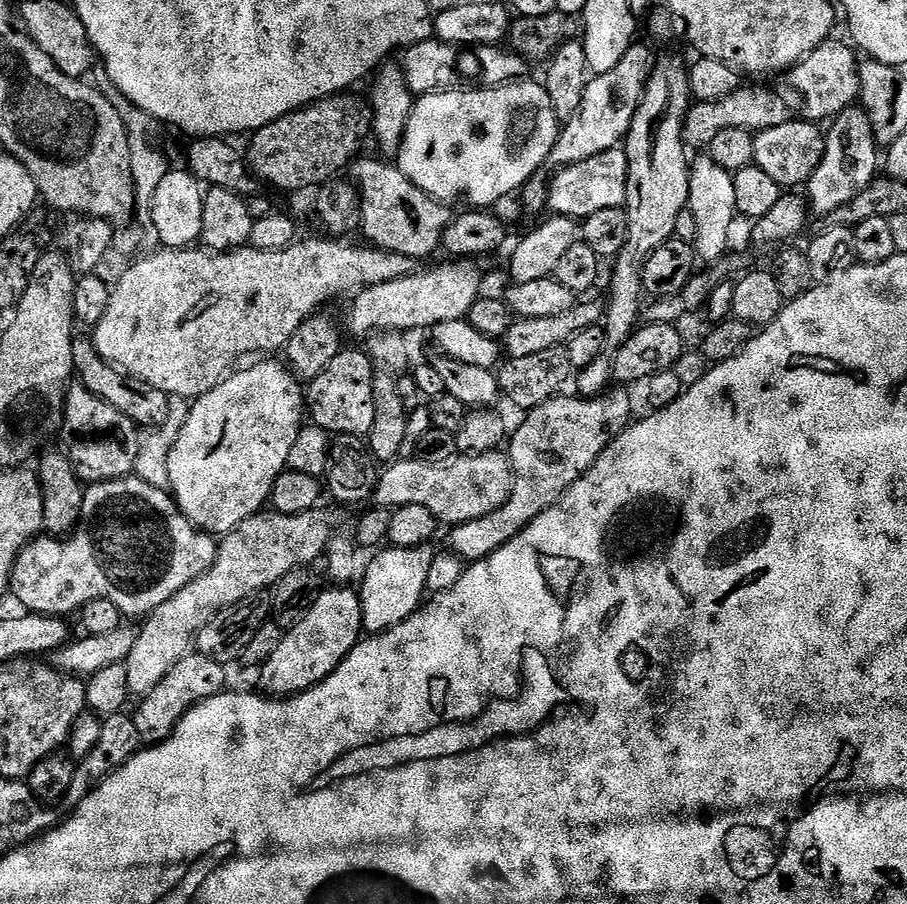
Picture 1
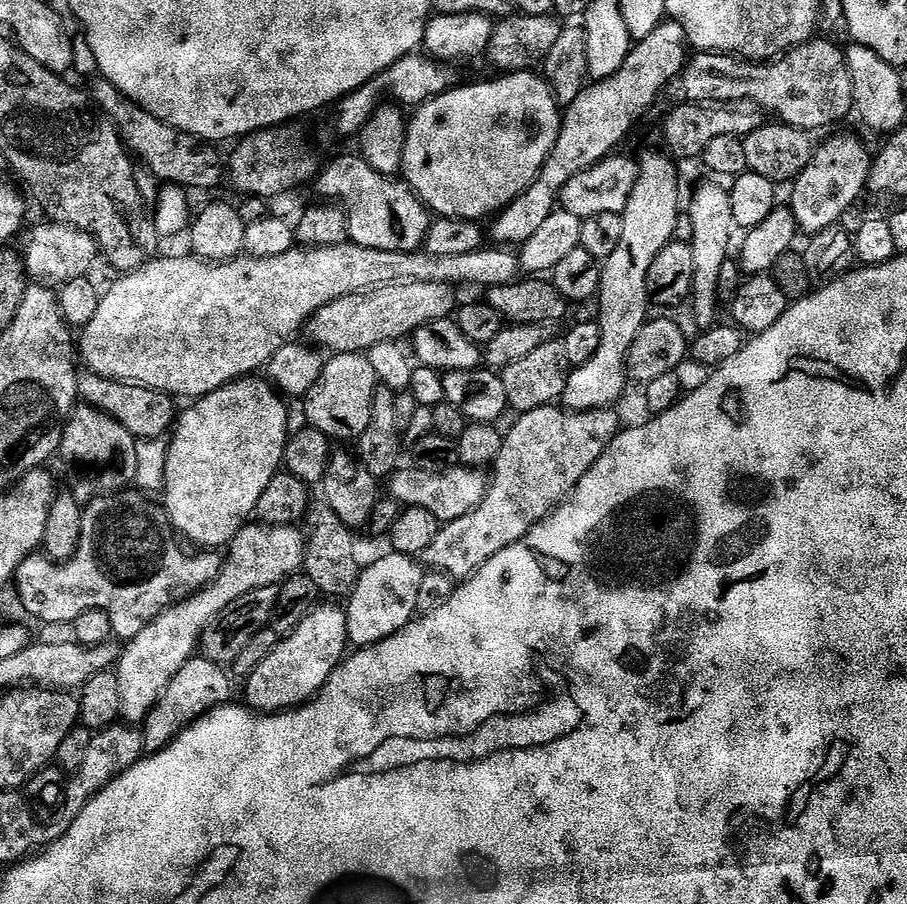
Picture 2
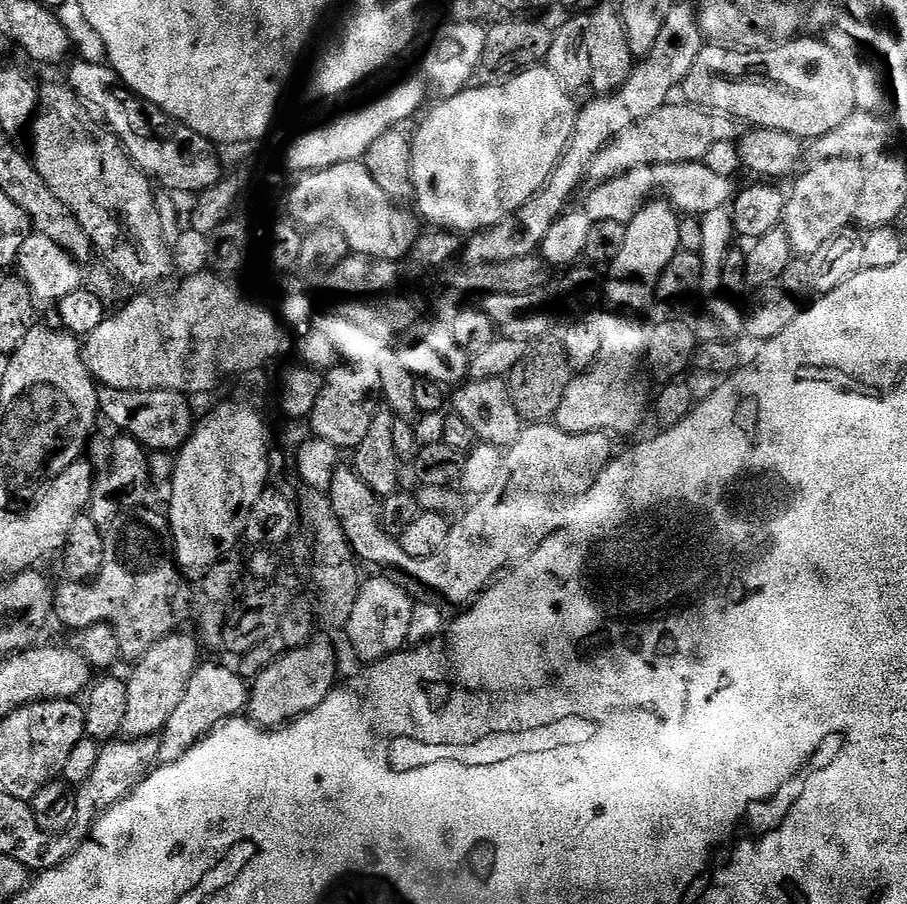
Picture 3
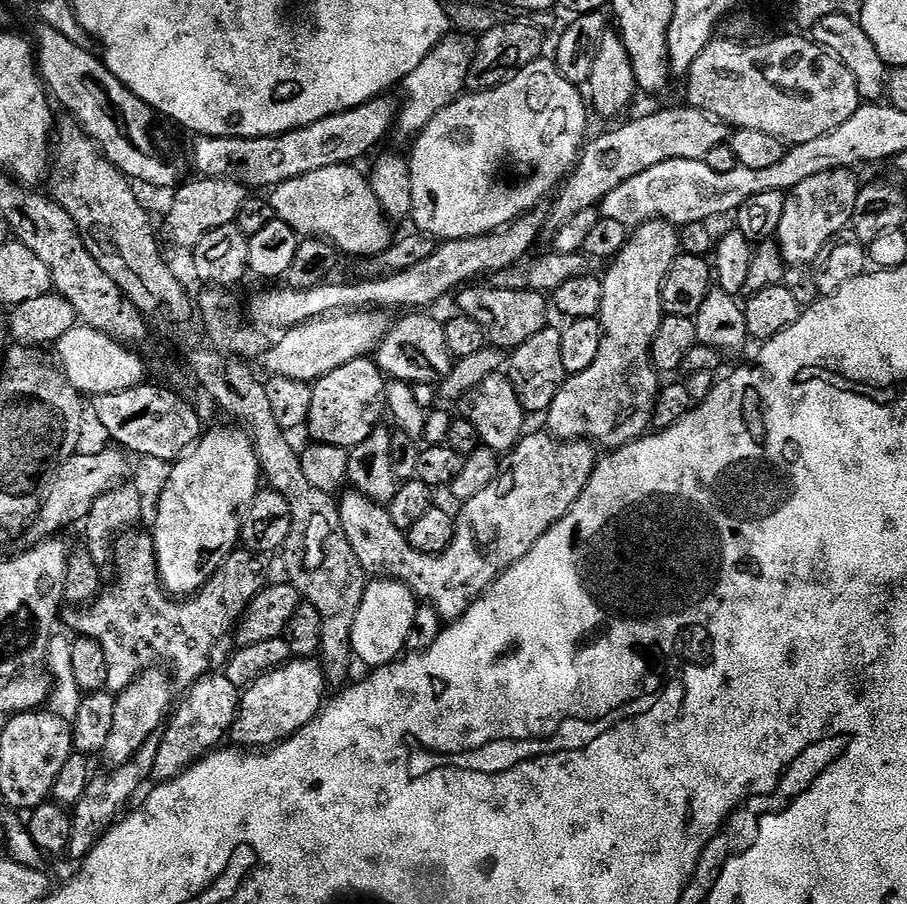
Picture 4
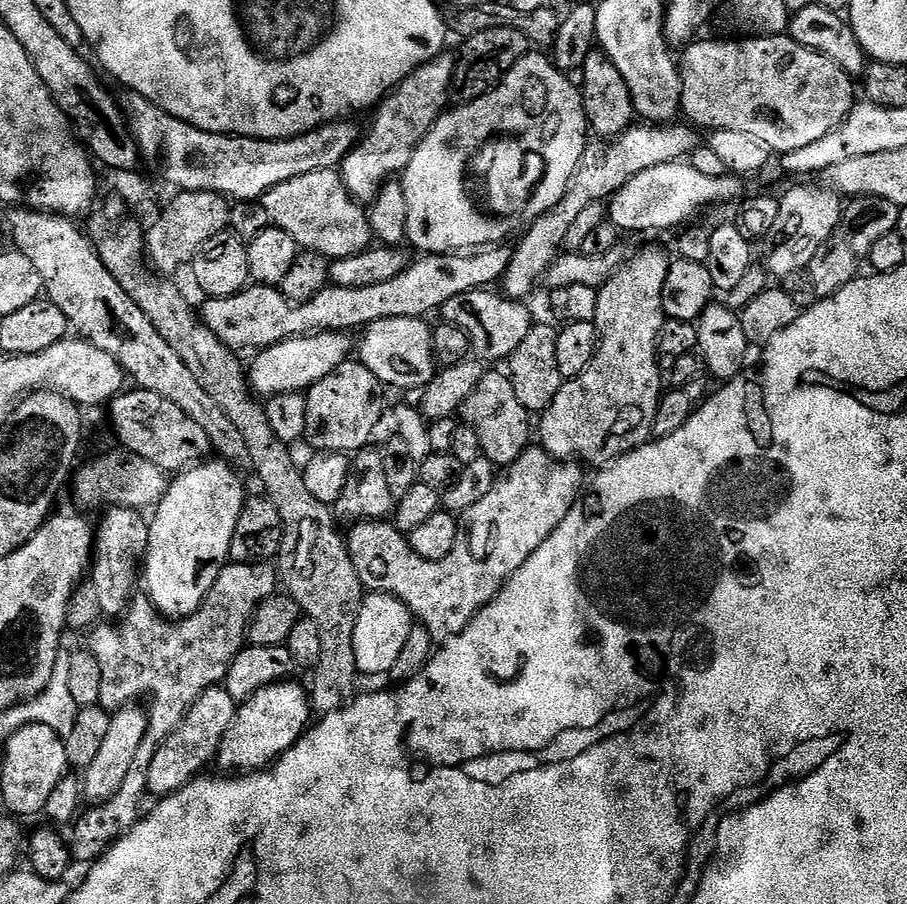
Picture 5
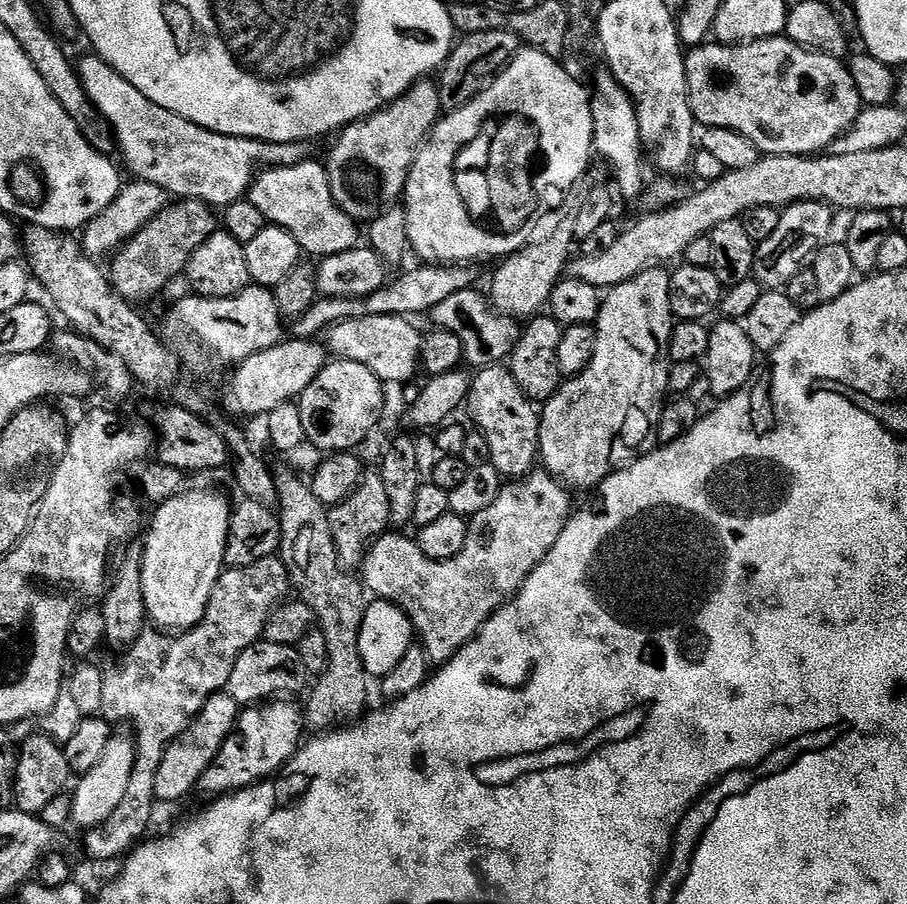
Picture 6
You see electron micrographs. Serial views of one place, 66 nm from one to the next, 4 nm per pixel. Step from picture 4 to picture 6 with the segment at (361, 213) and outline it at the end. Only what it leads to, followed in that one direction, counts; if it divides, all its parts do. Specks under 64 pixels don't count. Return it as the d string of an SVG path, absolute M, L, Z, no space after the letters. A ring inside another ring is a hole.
M309 158L294 166L261 171L248 189L246 199L258 208L269 225L290 233L307 255L309 252L316 256L312 258L323 258L357 247L358 224L334 202L327 167L315 164L314 160Z

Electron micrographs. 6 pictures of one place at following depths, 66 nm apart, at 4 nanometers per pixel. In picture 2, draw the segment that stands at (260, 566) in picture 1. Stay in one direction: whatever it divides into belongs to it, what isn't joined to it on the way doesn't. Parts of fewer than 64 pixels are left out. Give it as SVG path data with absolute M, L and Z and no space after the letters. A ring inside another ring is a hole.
M245 524L232 543L227 545L224 567L215 582L207 584L201 592L193 592L187 600L173 604L164 615L146 626L142 634L123 645L114 671L122 690L120 715L127 723L143 725L172 679L186 666L188 660L197 655L206 622L215 621L226 610L226 606L242 598L242 594L283 585L289 576L297 575L303 569L306 536L300 530L290 524Z

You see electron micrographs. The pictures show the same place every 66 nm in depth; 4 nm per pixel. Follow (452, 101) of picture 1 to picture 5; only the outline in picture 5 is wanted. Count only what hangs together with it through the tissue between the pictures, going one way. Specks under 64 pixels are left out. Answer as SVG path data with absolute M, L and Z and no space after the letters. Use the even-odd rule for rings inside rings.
M529 54L521 58L486 95L453 107L437 118L435 126L424 135L402 173L402 212L407 217L408 244L421 248L419 251L424 254L451 254L457 250L475 250L495 241L492 239L496 236L497 221L487 220L476 209L475 202L468 197L464 174L469 171L469 161L475 153L501 134L523 138L527 147L544 159L544 177L534 188L535 204L537 198L540 199L535 211L548 212L556 205L568 188L578 158L590 143L581 89L577 85L575 88L567 78L547 55Z

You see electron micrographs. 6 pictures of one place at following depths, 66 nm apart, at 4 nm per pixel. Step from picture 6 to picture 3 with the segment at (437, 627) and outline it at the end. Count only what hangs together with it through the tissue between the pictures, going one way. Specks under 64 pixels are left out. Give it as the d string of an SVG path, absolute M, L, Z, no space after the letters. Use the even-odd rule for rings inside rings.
M555 422L529 423L516 441L507 445L502 470L494 486L490 486L490 490L486 490L481 496L475 497L476 505L457 524L455 521L449 527L448 537L442 550L421 560L406 554L406 550L402 550L399 539L384 529L380 519L384 509L381 497L377 496L376 492L362 480L356 473L355 467L337 468L334 482L328 487L326 495L328 501L334 506L334 514L338 514L338 522L350 542L352 551L365 565L366 563L385 564L388 568L401 568L406 575L413 576L420 584L425 584L425 589L443 597L449 605L464 603L467 605L473 598L479 597L493 578L499 577L509 566L523 560L545 536L560 527L562 517L571 508L573 502L583 492L590 490L596 476L612 459L614 455L612 440L613 437L606 432L577 434L560 428Z

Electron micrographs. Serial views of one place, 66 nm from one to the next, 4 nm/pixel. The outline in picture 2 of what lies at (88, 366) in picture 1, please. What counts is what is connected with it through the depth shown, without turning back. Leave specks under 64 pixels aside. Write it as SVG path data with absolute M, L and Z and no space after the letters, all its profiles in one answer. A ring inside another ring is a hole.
M89 370L79 373L78 388L79 399L87 407L97 408L99 412L105 412L110 418L122 422L122 426L126 426L137 441L159 440L173 431L178 408L172 405L175 404L173 397L167 392L144 388L141 384L126 384L122 380L108 380Z

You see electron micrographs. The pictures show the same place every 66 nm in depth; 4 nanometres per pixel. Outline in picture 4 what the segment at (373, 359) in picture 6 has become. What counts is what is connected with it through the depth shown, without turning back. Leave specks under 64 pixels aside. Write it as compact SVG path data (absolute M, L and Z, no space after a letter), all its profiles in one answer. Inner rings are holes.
M404 314L400 321L393 323L381 337L374 351L376 365L385 377L405 380L413 386L421 386L432 375L442 378L451 370L454 357L446 350L446 336L443 323L431 320L428 314Z

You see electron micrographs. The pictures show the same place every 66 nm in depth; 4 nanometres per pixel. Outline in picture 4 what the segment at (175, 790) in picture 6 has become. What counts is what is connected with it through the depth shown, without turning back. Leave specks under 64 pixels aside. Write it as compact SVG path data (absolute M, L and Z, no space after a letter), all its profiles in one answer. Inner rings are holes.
M223 671L207 672L193 684L187 685L185 692L188 693L181 700L179 697L160 736L158 758L154 758L152 767L153 781L173 780L185 769L192 767L197 760L203 760L213 750L219 749L223 745L220 743L224 736L226 740L231 733L232 725L236 722L236 713L240 711L241 689L236 688L234 682L224 676Z

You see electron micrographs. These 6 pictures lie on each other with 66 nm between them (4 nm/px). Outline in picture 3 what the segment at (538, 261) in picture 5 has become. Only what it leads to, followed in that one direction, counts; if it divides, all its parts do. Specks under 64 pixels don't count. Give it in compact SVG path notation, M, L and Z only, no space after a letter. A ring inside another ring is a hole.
M669 102L664 104L650 118L642 118L630 130L622 130L590 162L586 176L593 185L601 184L610 178L621 176L631 168L641 168L651 164L694 164L703 161L706 150L717 142L739 141L746 131L742 120L736 120L725 112L710 112L706 108L697 108L687 102Z

